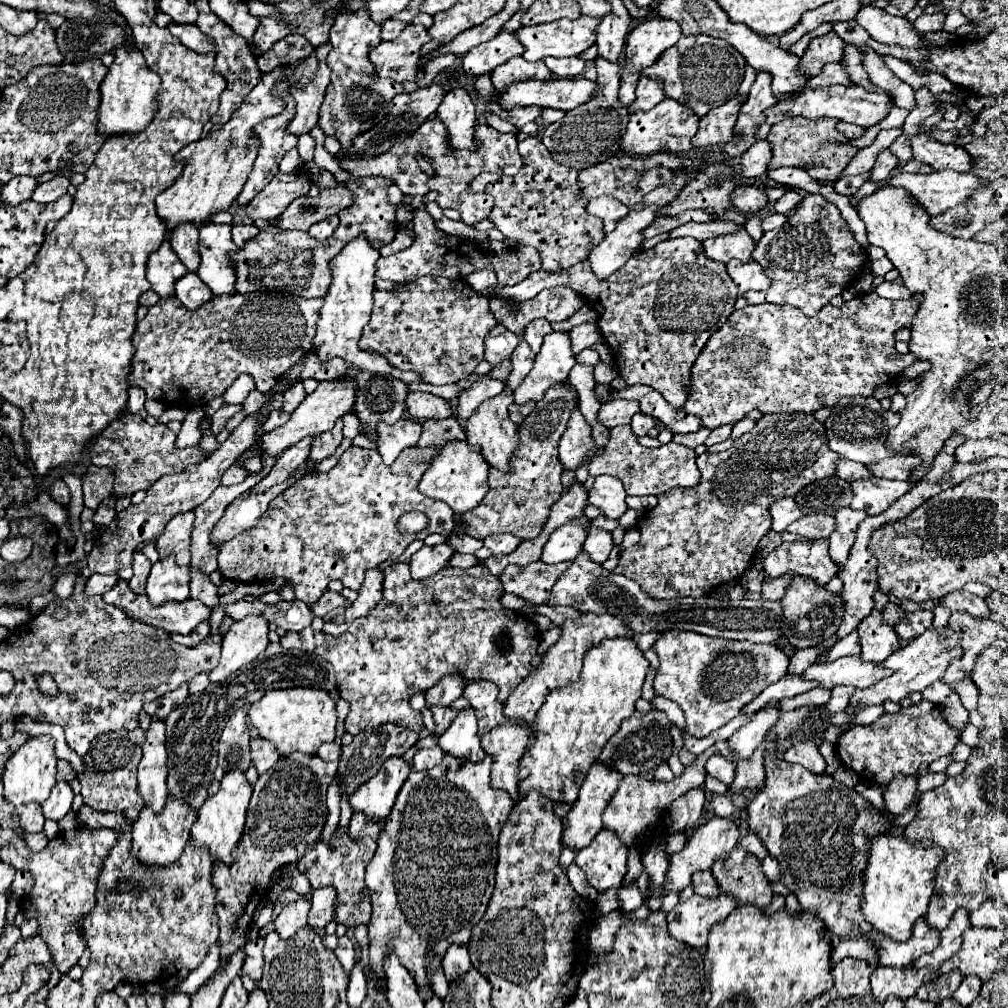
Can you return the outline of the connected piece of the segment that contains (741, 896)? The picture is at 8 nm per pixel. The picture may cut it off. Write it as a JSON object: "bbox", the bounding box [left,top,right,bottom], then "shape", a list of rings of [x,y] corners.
{"bbox":[711,847,773,909],"shape":[[[735,847],[727,861],[717,861],[711,873],[719,879],[719,893],[733,895],[741,905],[751,903],[765,909],[773,899],[771,885],[761,873],[761,863],[741,847]]]}

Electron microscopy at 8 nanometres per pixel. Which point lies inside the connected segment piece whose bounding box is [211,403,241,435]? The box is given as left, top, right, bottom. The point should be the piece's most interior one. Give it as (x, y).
(220, 419)

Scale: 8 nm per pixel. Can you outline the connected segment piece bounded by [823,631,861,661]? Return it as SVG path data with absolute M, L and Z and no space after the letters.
M857 631L851 633L849 639L841 639L837 641L823 657L823 661L835 661L839 657L845 657L845 655L859 655L861 653L861 645L859 645L859 635Z

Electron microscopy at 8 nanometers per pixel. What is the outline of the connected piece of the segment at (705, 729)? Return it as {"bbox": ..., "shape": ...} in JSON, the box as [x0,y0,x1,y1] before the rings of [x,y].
{"bbox":[653,629,789,739],"shape":[[[679,629],[665,631],[653,651],[661,661],[653,689],[683,709],[685,733],[697,739],[737,717],[741,707],[753,701],[767,685],[779,681],[789,665],[789,657],[773,643],[727,641],[699,633],[679,633]]]}

